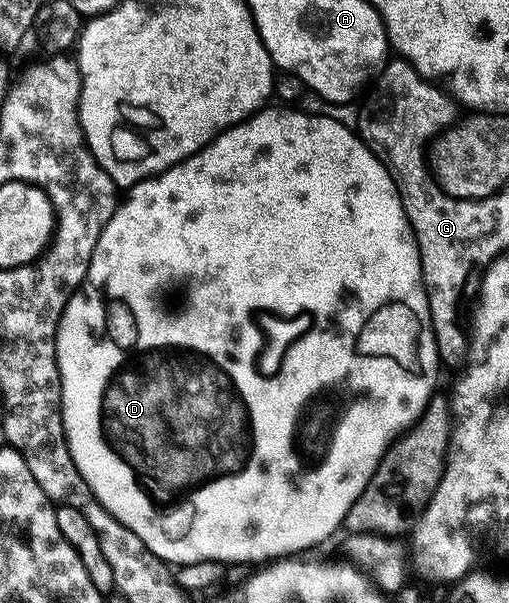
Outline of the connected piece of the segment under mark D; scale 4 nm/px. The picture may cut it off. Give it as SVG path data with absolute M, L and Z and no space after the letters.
M266 105L261 110L244 119L242 123L228 127L222 135L216 135L201 151L195 152L181 163L175 164L162 171L160 175L154 175L151 179L144 179L142 183L134 183L128 188L129 195L118 202L113 211L113 216L107 221L107 225L101 231L99 241L93 250L93 256L89 262L89 268L85 274L85 281L80 288L69 296L67 305L61 314L61 320L57 326L57 368L61 378L61 420L65 430L65 440L69 446L71 457L75 461L75 469L87 481L91 493L155 557L165 560L169 565L194 563L195 561L207 561L213 559L216 563L232 565L232 563L257 563L262 561L276 561L282 557L293 557L298 553L305 553L308 547L329 539L338 530L342 530L345 514L355 505L359 493L363 493L365 486L371 481L371 477L377 471L381 458L402 433L409 430L417 418L425 411L425 406L435 394L433 386L437 383L437 363L439 356L433 326L431 325L431 313L427 305L425 287L421 284L421 258L415 241L415 233L405 216L405 210L401 204L399 193L395 189L395 181L391 181L391 173L371 153L371 149L357 134L356 130L345 128L337 120L329 116L309 115L307 112L294 109L289 105Z

